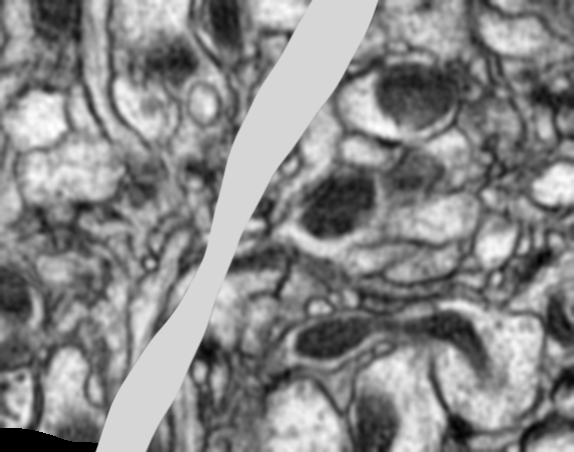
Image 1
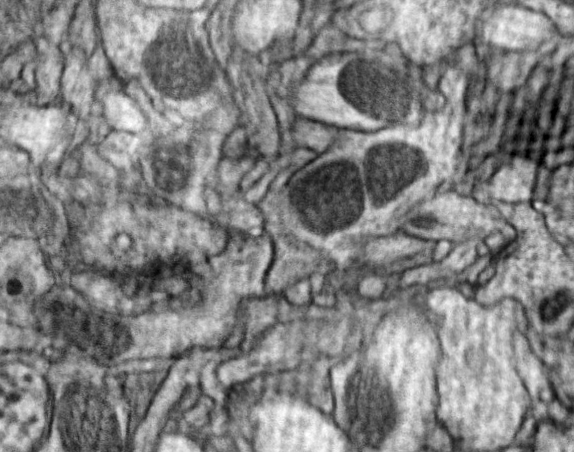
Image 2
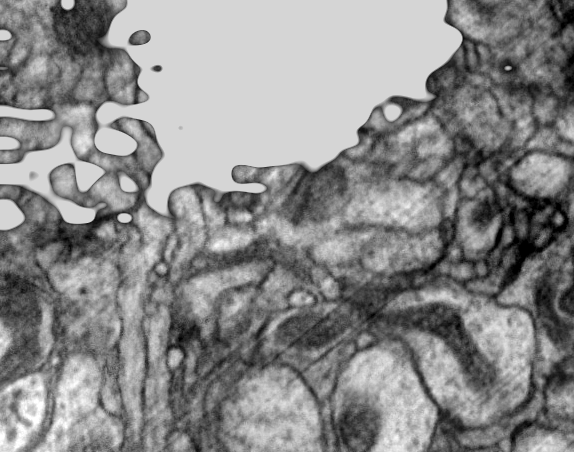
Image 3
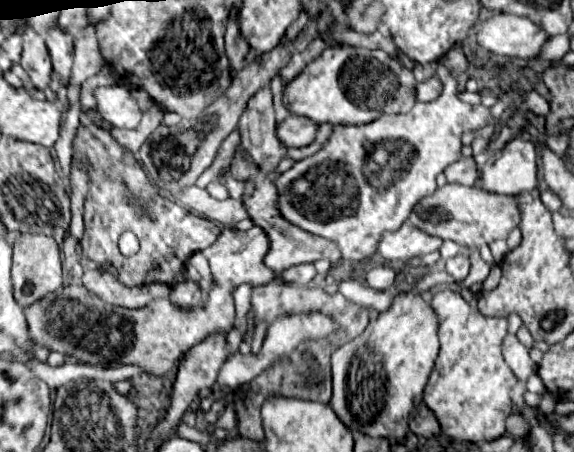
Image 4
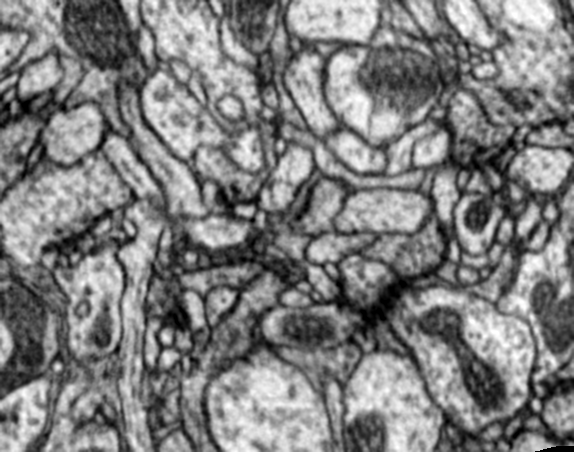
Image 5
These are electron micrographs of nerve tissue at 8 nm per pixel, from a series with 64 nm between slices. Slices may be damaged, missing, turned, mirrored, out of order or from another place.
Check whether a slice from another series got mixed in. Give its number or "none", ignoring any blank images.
none

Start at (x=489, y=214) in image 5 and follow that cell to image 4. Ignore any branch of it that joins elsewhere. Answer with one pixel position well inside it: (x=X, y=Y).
(x=459, y=267)

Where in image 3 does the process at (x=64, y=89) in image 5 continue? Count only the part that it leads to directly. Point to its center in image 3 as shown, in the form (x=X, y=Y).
(x=71, y=71)

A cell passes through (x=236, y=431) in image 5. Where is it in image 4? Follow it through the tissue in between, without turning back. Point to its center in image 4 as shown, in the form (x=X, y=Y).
(x=305, y=442)

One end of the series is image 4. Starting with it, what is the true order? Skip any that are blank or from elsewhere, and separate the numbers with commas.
4, 2, 1, 3, 5

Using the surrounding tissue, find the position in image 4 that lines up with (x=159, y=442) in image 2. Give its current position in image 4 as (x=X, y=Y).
(x=170, y=448)

